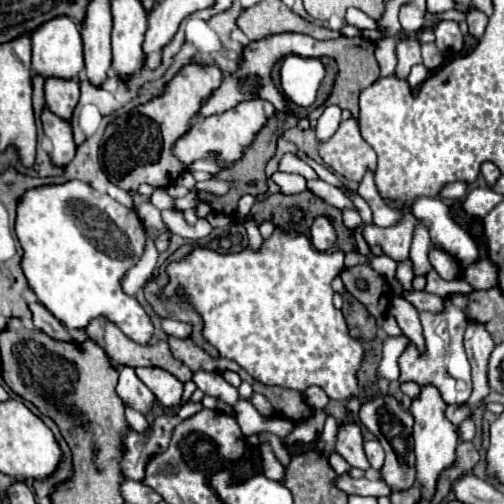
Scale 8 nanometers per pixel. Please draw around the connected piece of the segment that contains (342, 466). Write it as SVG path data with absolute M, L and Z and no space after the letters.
M332 451L332 453L328 455L328 463L330 463L330 467L332 467L336 473L346 473L346 471L350 469L350 465L344 461L344 457L338 455L336 451Z

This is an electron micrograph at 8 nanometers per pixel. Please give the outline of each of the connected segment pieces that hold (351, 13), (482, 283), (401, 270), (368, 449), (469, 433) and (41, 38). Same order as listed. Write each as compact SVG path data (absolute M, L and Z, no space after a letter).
M348 9L348 13L346 13L346 23L348 25L352 25L352 27L356 27L356 29L360 29L360 31L364 31L364 29L374 29L376 27L376 21L372 21L370 17L366 17L362 11L358 11L358 9Z
M480 259L474 263L470 269L466 269L464 279L474 287L474 289L490 289L496 287L496 267L488 259Z
M404 259L398 261L398 271L396 271L398 281L404 285L404 289L412 289L412 277L414 277L414 269L412 269L412 261Z
M376 439L364 441L364 453L366 453L366 457L368 457L370 467L378 471L378 469L382 467L382 461L384 461L384 449L382 449L382 445L380 445Z
M472 417L464 419L464 421L458 425L458 435L460 435L462 441L470 441L470 439L474 437L474 431L476 431L476 427L474 427L474 423L472 423Z
M60 15L54 17L46 23L42 23L34 33L32 33L32 69L40 73L42 77L78 77L80 71L84 69L84 57L82 57L82 37L78 23L68 17Z

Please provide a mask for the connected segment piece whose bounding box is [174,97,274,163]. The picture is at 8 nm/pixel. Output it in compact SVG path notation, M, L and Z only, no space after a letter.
M250 99L250 101L240 101L236 107L220 113L220 115L210 115L206 119L196 119L192 121L192 127L174 143L174 155L182 163L192 163L196 159L218 159L218 161L236 161L242 157L242 151L254 135L262 129L262 125L274 115L274 107L266 99Z

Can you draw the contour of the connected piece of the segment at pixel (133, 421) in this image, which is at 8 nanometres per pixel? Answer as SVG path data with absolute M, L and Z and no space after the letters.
M126 405L126 421L138 433L144 433L146 427L148 427L148 421L144 419L144 415L140 411L136 411L136 409L132 409L130 405Z

